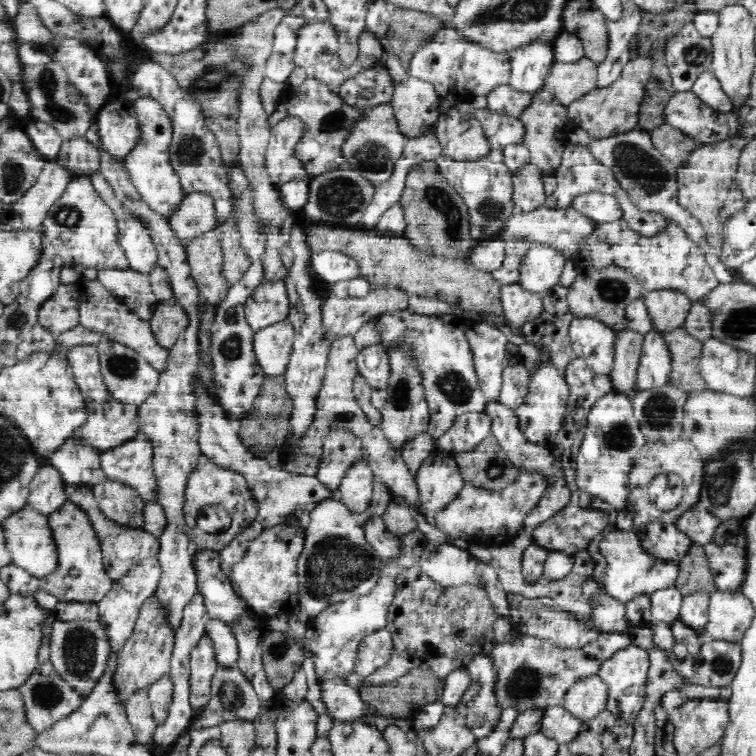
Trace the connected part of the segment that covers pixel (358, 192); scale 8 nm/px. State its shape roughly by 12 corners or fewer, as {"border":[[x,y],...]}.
{"border":[[348,166],[310,177],[302,218],[363,224],[370,180]]}

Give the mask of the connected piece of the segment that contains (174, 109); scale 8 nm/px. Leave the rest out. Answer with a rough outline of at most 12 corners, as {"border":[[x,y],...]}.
{"border":[[156,62],[131,83],[172,124],[169,158],[185,194],[233,219],[227,163],[200,104]]}

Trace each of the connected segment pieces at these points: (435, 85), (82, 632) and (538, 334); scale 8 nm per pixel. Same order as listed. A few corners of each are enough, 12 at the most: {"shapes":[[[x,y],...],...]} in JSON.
{"shapes":[[[442,31],[410,77],[450,107],[507,84],[506,53]],[[57,620],[49,659],[74,693],[92,692],[110,654],[99,622]],[[559,280],[541,296],[525,340],[550,348],[547,361],[565,370],[575,358],[569,286]]]}

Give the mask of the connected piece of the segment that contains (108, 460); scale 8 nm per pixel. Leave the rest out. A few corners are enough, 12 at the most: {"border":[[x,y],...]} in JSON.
{"border":[[137,437],[99,454],[112,483],[157,500],[152,443]]}

